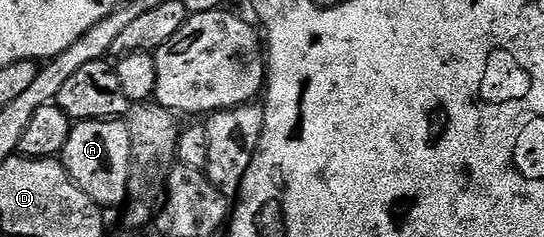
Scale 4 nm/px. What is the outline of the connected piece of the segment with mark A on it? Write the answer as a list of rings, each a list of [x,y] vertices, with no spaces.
[[[83,119],[74,122],[71,137],[67,137],[67,145],[61,150],[60,160],[65,164],[67,173],[102,209],[120,208],[129,198],[129,178],[131,177],[131,133],[121,119]]]

